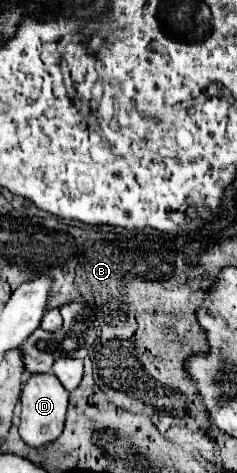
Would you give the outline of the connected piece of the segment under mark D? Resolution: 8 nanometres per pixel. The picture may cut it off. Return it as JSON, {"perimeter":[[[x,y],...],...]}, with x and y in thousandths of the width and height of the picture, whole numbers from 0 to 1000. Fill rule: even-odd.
{"perimeter":[[[122,791],[89,829],[89,892],[80,892],[89,926],[139,947],[224,934],[266,913],[283,850],[291,829],[266,820],[266,812],[232,791]]]}

